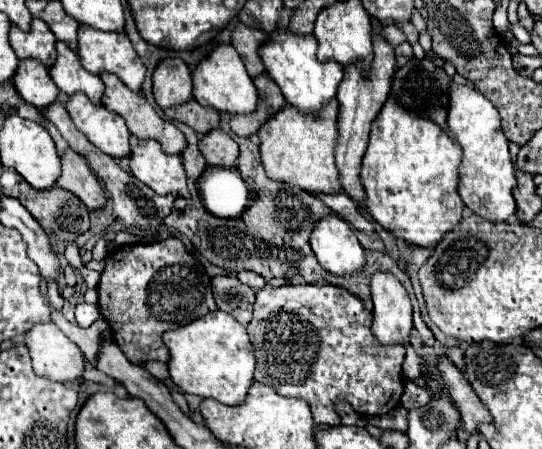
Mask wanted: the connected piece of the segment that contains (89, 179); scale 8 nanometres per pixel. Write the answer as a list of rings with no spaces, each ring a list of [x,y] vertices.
[[[67,149],[61,161],[63,161],[63,173],[57,181],[57,187],[77,195],[89,207],[89,211],[105,207],[107,203],[105,191],[97,175],[87,167],[87,161],[73,149]]]

